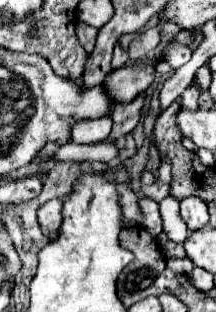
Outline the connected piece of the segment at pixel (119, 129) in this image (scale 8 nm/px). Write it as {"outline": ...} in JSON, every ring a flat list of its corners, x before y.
{"outline":[[141,92,129,104,117,104,115,108,111,108,109,118,113,120,113,130,105,138,105,142,117,142,119,138,123,138,123,136,127,136,135,130,135,126,141,120,141,110,143,110,143,104,145,104,145,96,147,94]]}

